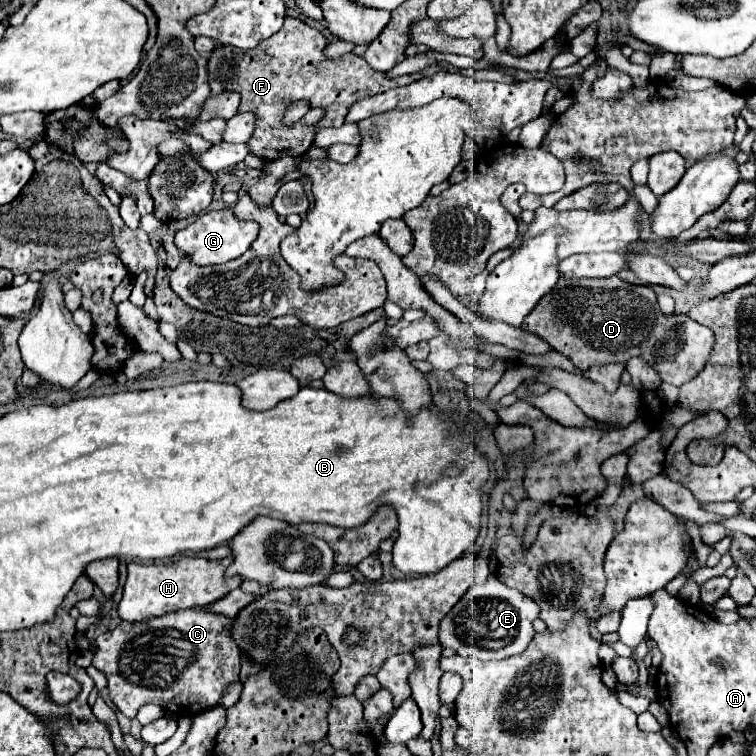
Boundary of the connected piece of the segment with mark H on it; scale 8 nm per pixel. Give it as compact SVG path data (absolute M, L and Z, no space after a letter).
M185 556L179 562L169 564L129 564L129 576L123 590L123 600L119 602L121 620L139 622L151 616L163 616L167 612L175 612L181 608L203 608L211 602L223 598L231 590L239 588L243 578L233 576L225 578L225 570L231 564L231 558L223 560L207 560Z

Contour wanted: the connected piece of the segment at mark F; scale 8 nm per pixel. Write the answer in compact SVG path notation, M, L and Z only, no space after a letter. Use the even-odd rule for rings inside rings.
M287 16L281 32L263 40L249 54L245 54L243 50L235 50L233 46L217 46L209 54L209 86L213 94L235 90L241 94L241 112L257 114L257 128L249 140L249 148L253 154L261 156L263 160L281 158L283 154L303 156L311 148L317 130L339 128L343 124L343 118L355 100L367 94L379 94L397 86L411 84L413 80L431 76L441 70L439 66L433 66L429 70L391 80L383 72L373 70L361 56L353 52L351 56L347 54L335 60L327 58L327 44L327 38L319 30L307 26L297 18ZM297 100L307 100L309 108L323 110L323 118L313 126L307 126L301 120L295 122L295 126L287 126L283 122L283 114L287 106L295 104Z

